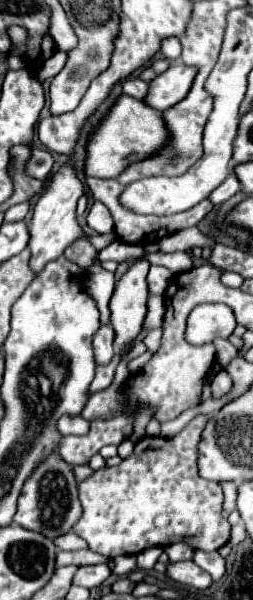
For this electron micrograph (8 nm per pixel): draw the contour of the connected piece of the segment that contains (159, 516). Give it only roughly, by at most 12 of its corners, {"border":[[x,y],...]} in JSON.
{"border":[[207,415],[79,483],[73,531],[113,559],[231,525],[197,469]]}

